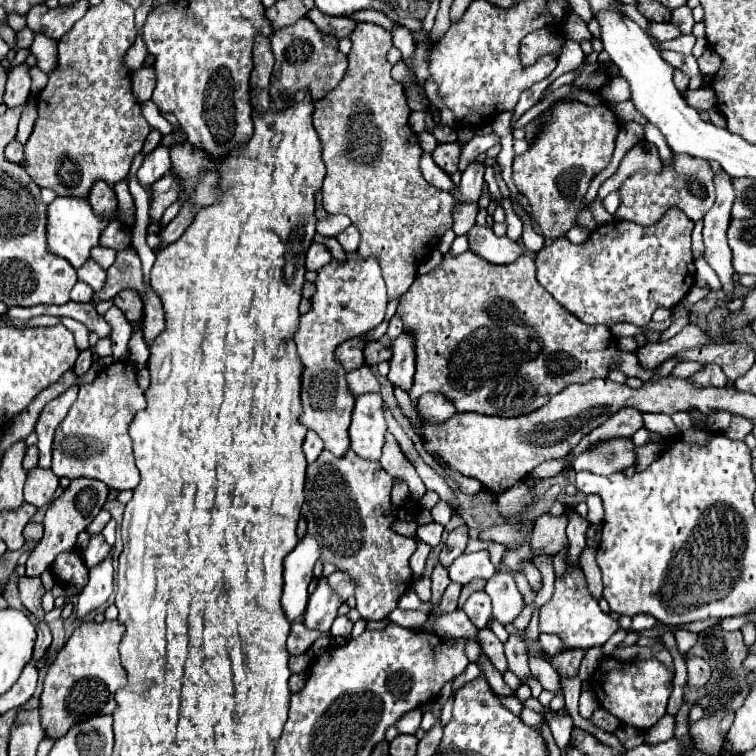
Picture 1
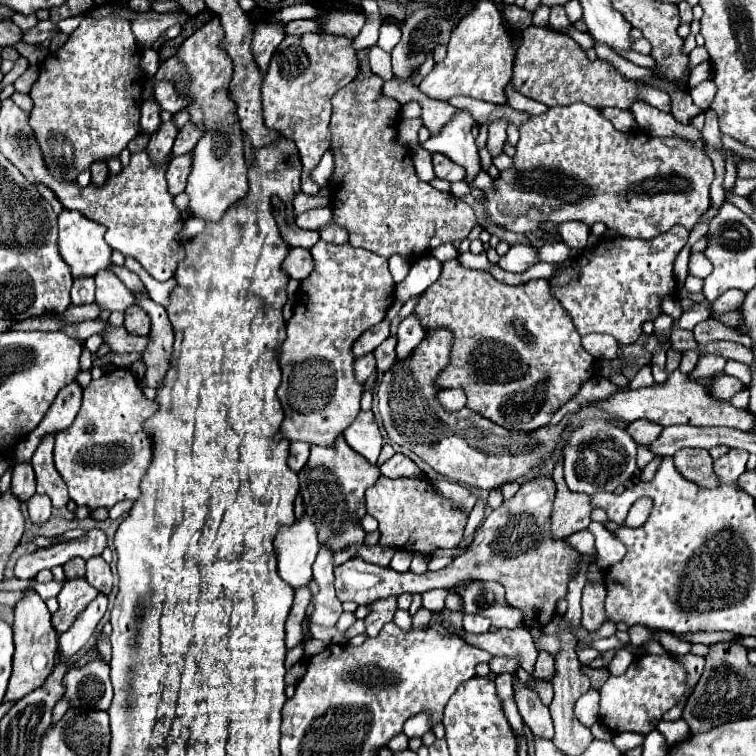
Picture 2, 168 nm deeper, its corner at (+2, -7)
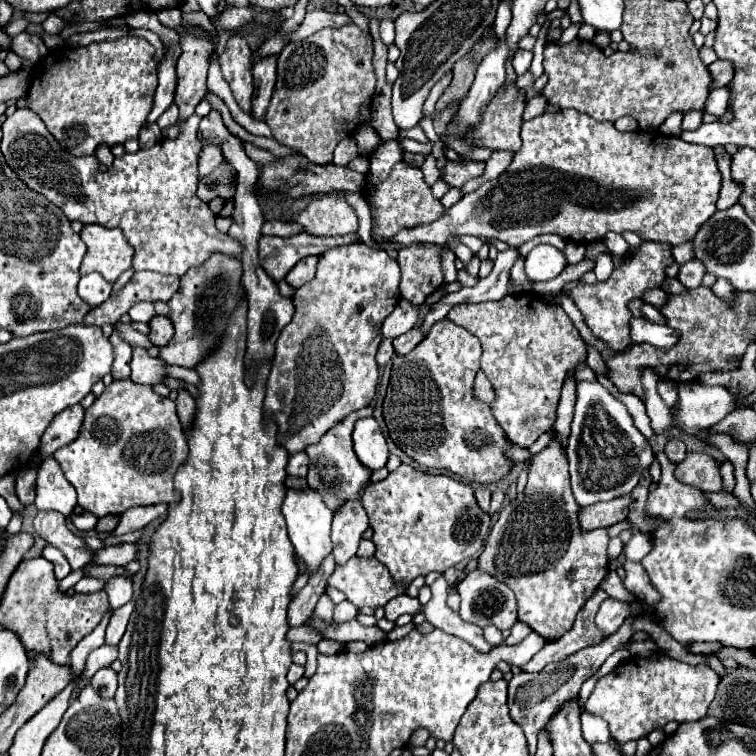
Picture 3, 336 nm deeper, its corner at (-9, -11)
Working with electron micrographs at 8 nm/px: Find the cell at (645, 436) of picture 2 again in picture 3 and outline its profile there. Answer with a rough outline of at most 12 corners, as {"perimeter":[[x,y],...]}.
{"perimeter":[[669,438],[665,452],[671,462],[685,458],[685,444]]}

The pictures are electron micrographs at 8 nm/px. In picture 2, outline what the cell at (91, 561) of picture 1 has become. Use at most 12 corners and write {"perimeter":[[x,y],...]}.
{"perimeter":[[104,558],[86,562],[86,582],[104,596],[112,592],[112,570]]}

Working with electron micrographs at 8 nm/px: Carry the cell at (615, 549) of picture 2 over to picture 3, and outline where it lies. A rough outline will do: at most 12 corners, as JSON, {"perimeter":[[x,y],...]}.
{"perimeter":[[633,534],[623,556],[639,562],[651,550],[651,536]]}

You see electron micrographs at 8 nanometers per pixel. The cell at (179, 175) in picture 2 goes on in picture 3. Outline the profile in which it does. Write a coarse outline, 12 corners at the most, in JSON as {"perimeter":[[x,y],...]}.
{"perimeter":[[207,144],[201,150],[199,178],[207,176],[211,168],[223,162],[223,154],[213,154],[215,144]]}

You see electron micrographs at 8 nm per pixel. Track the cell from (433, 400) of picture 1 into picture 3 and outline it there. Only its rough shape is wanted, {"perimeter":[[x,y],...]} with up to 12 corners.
{"perimeter":[[477,372],[473,392],[479,402],[493,400],[493,386]]}

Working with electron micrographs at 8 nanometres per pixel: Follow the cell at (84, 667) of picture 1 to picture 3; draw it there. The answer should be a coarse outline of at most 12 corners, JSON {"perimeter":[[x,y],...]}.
{"perimeter":[[111,668],[91,678],[103,700],[115,698],[117,674]]}

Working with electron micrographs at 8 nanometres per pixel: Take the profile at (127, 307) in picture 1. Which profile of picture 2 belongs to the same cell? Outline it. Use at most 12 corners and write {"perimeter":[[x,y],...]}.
{"perimeter":[[140,306],[126,312],[124,328],[146,336],[152,326],[150,316]]}

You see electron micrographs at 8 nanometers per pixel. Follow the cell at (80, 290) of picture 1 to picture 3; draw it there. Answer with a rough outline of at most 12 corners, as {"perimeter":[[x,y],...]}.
{"perimeter":[[99,274],[79,280],[79,296],[93,308],[109,298],[113,284]]}

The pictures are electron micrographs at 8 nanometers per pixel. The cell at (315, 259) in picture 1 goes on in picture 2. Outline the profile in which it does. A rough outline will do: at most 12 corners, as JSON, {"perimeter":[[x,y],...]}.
{"perimeter":[[290,248],[284,272],[304,280],[312,270],[312,254],[306,248]]}

